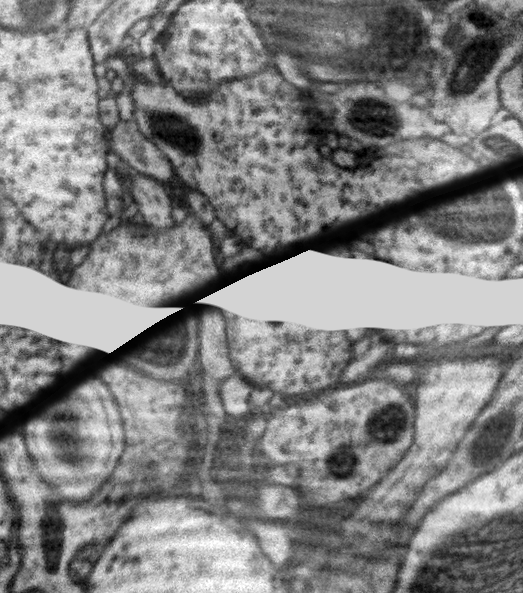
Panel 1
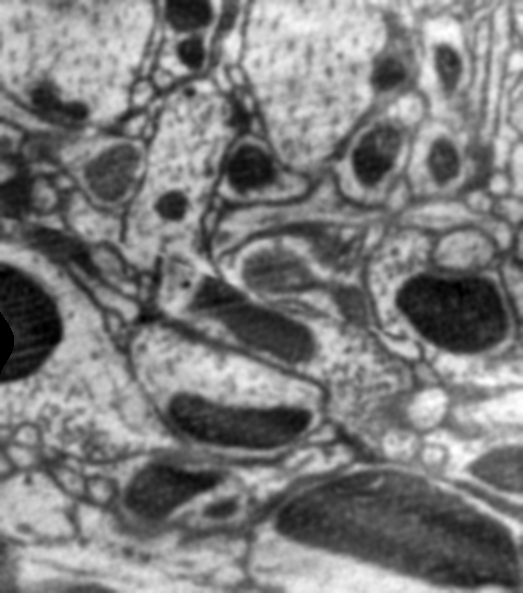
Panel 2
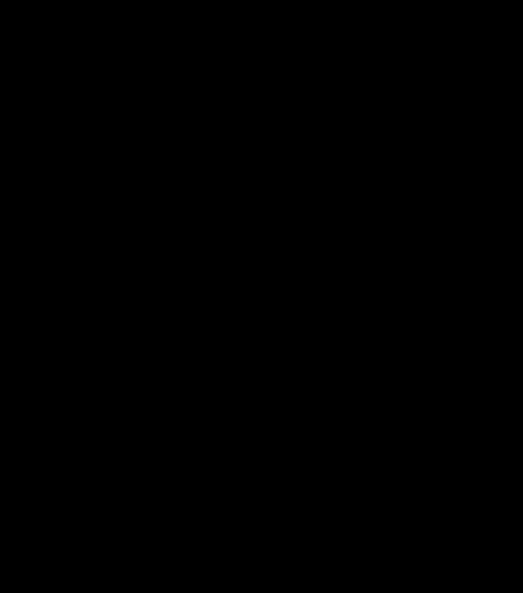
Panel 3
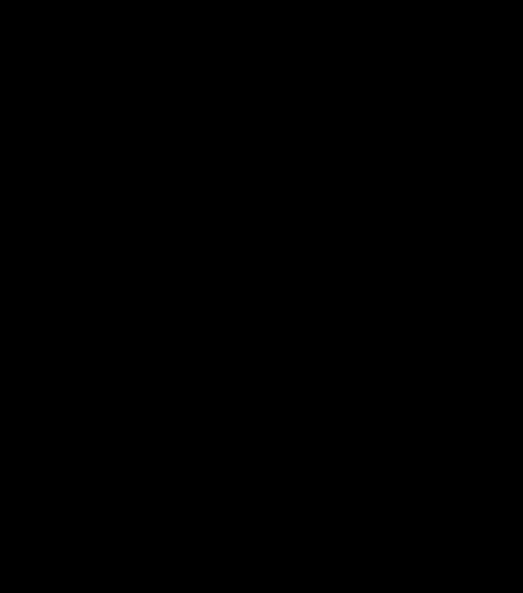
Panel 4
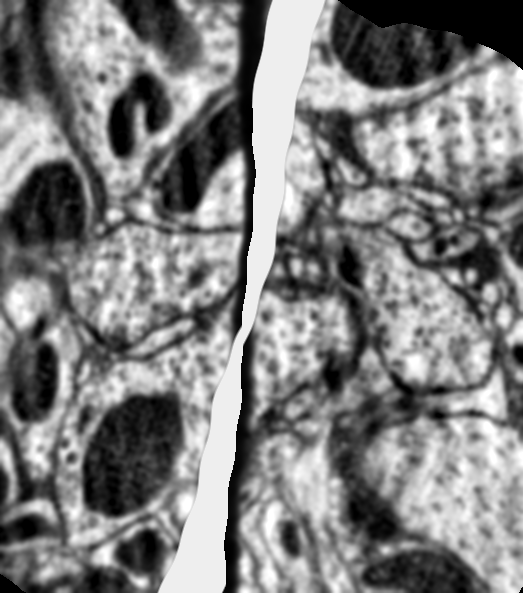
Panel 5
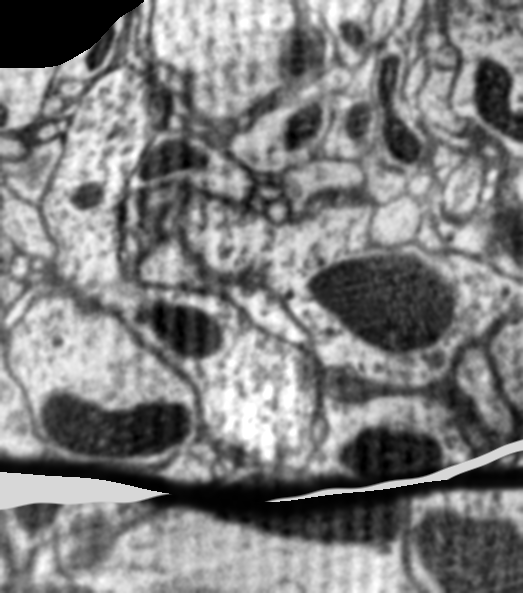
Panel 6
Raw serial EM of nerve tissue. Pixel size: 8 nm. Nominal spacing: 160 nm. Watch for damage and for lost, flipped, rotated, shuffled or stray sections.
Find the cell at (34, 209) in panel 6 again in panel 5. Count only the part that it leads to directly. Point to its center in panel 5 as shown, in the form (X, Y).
(372, 206)

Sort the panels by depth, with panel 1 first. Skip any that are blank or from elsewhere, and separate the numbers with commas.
1, 5, 6, 2

